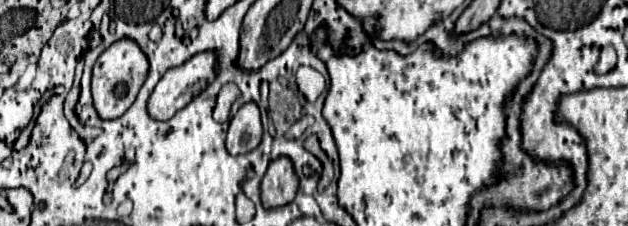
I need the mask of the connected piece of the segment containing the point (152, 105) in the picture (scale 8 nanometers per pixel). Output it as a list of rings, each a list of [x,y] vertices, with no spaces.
[[[208,51],[192,57],[182,67],[168,69],[148,99],[148,115],[158,121],[172,119],[214,79],[214,63],[216,59]]]

